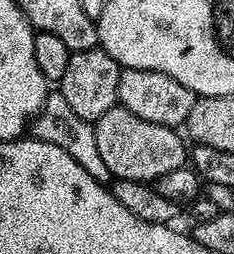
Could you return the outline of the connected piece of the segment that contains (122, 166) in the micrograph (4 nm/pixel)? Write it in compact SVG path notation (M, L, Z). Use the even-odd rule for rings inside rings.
M119 105L112 107L108 112L104 112L104 116L100 116L98 122L93 123L93 127L100 157L104 159L104 165L115 179L153 184L165 173L176 172L176 168L187 165L188 146L186 150L182 143L183 135L177 129L148 124L148 120L132 116L128 108Z

